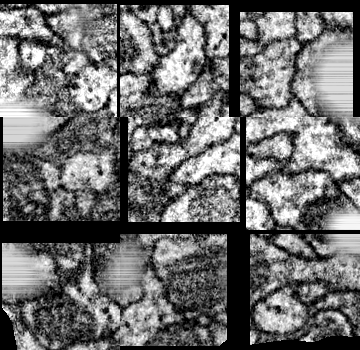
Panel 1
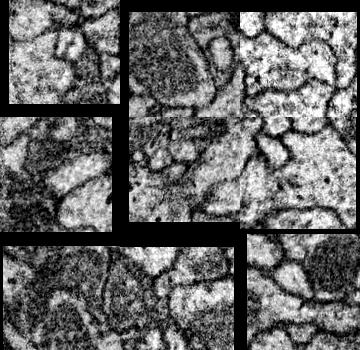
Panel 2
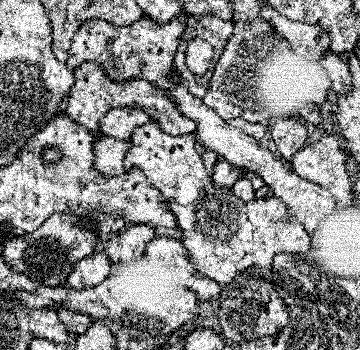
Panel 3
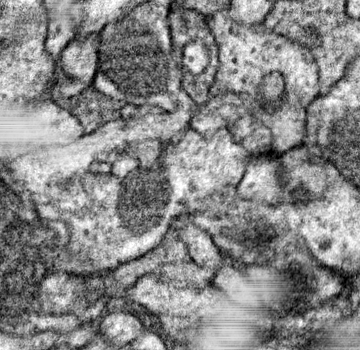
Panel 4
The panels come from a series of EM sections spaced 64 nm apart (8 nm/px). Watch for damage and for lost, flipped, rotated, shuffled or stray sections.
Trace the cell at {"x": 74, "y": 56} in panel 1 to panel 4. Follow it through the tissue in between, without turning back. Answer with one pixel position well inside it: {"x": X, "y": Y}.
{"x": 73, "y": 87}

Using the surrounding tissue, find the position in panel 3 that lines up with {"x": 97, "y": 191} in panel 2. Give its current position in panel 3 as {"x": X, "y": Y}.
{"x": 278, "y": 216}

